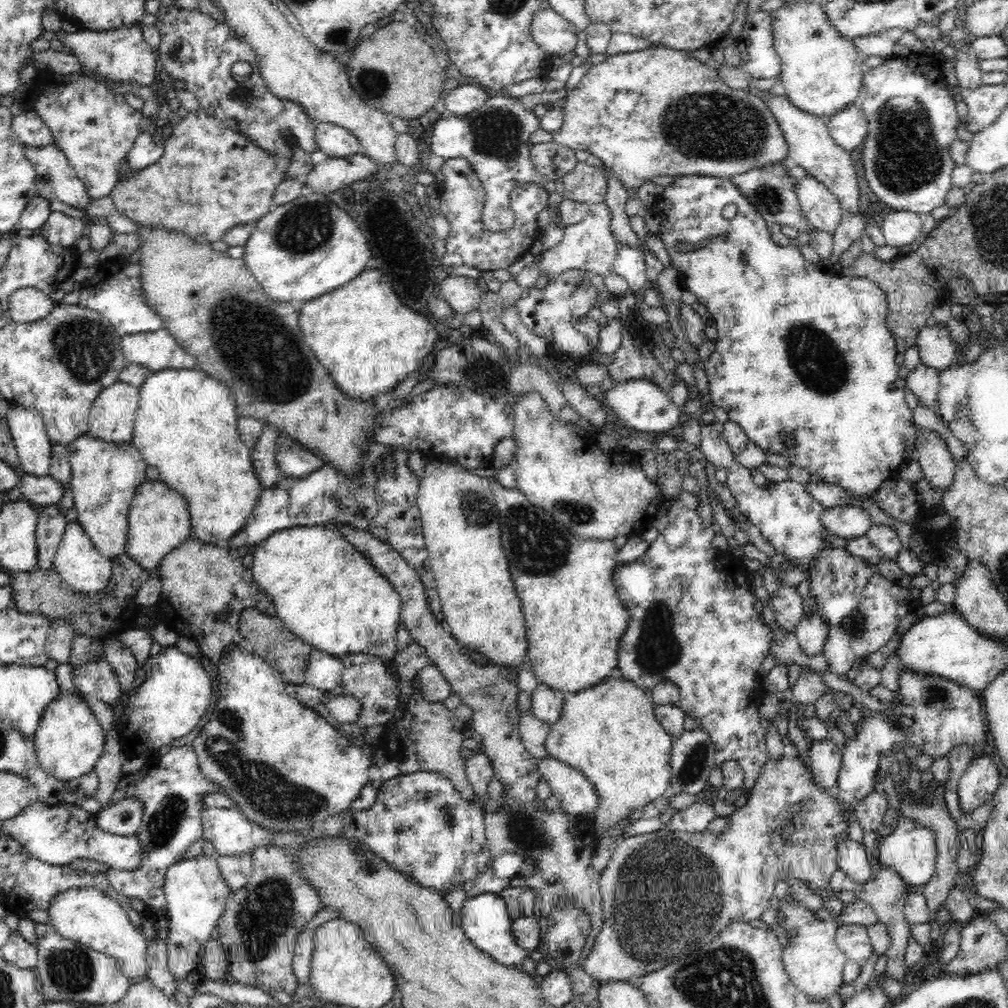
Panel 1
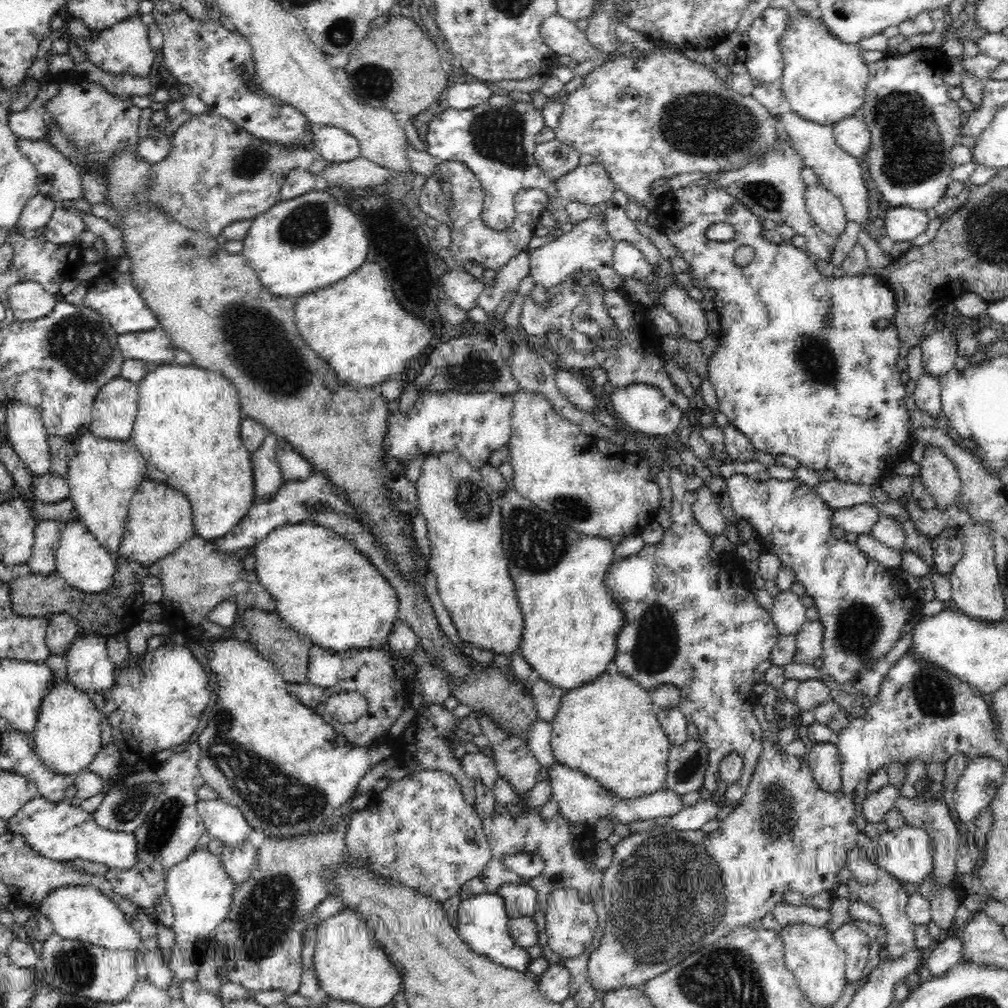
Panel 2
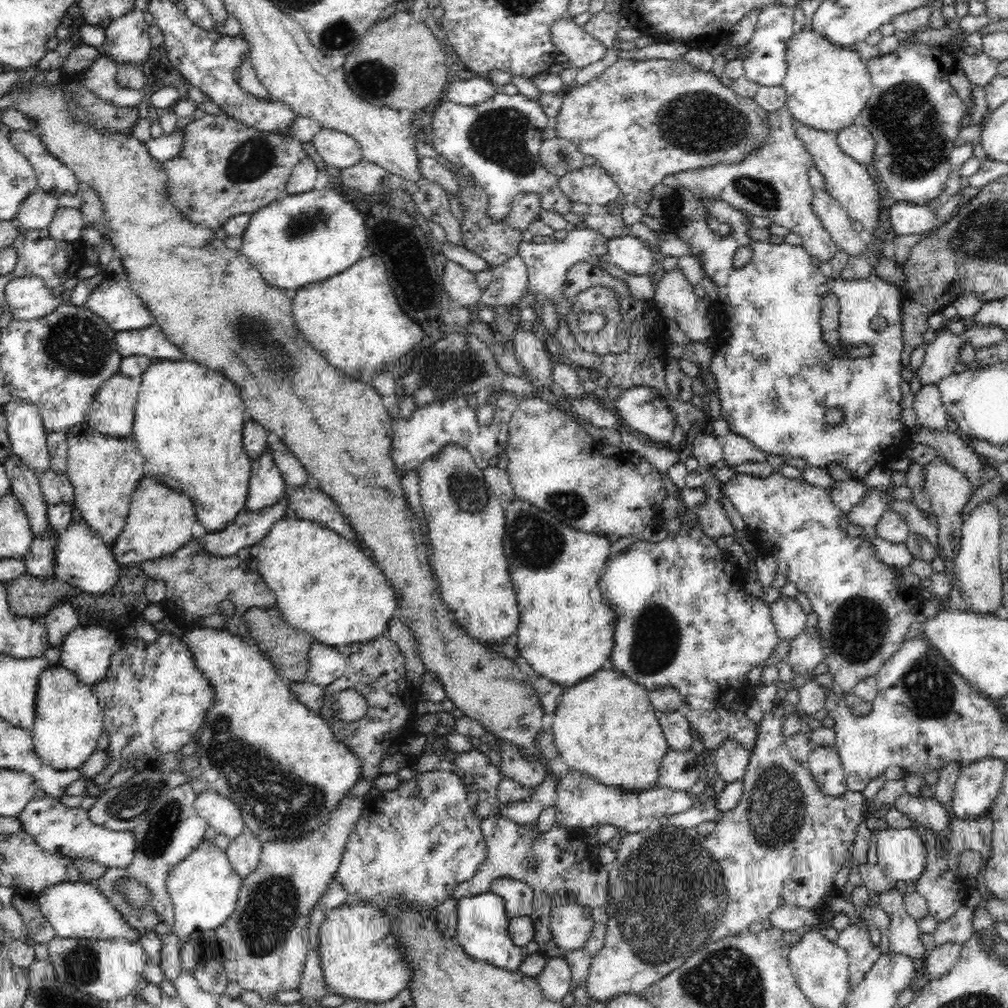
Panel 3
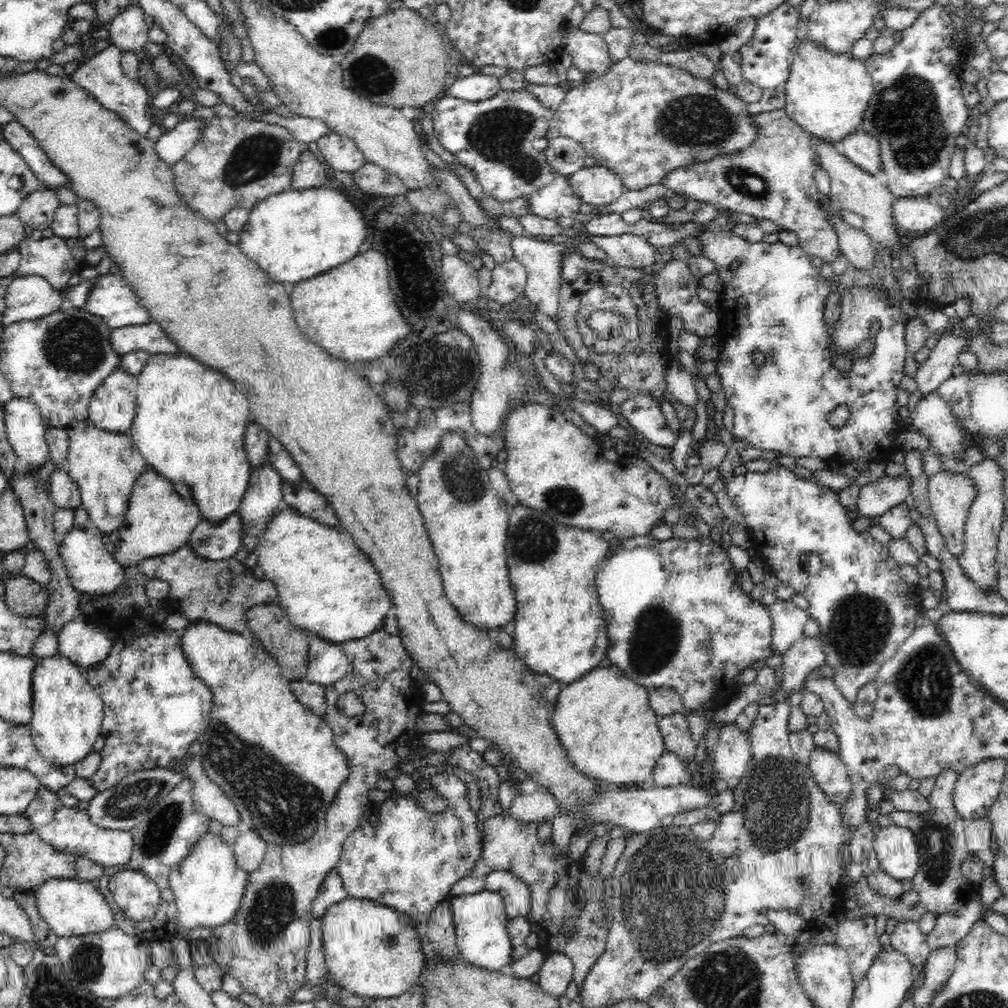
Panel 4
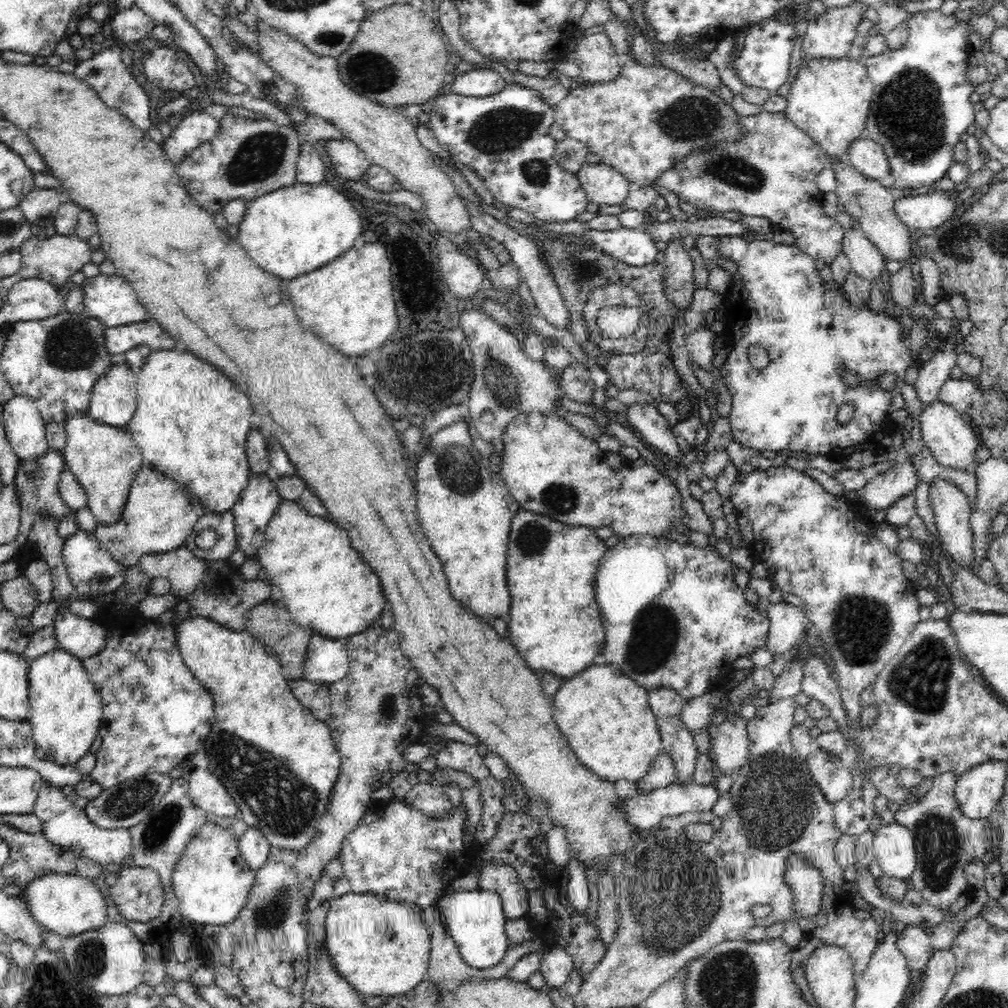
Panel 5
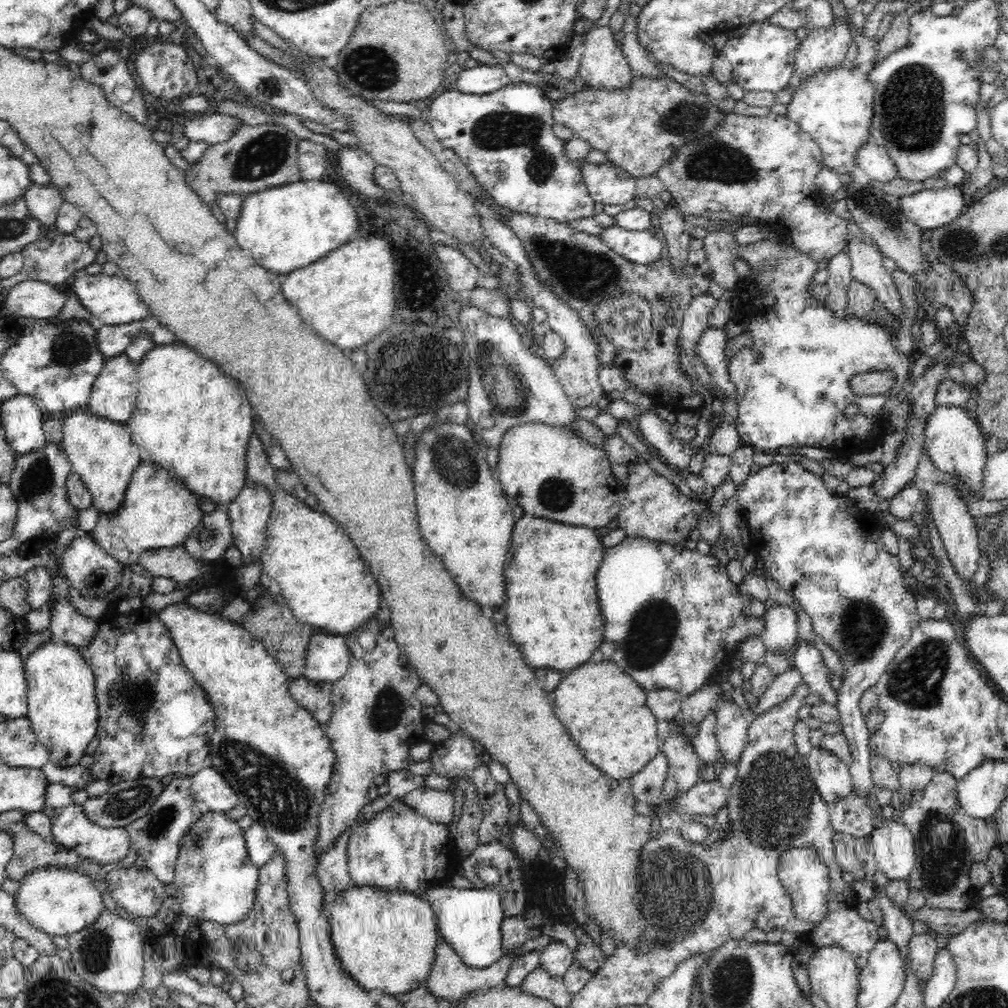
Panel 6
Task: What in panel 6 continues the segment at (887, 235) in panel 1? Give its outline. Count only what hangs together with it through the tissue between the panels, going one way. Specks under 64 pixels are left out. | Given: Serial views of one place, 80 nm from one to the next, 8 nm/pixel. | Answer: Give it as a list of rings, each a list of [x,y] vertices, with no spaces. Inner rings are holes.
[[[947,185],[901,197],[898,208],[914,225],[935,229],[959,217],[966,210],[965,201],[961,186]]]

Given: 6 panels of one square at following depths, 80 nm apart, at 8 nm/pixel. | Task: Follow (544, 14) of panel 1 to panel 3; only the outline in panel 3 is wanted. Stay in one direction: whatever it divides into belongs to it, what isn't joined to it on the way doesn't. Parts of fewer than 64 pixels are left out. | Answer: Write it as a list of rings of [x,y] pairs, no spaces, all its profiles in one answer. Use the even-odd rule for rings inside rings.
[[[560,18],[550,28],[554,48],[568,56],[572,66],[582,69],[604,58],[607,50],[602,42],[588,34],[572,18]]]

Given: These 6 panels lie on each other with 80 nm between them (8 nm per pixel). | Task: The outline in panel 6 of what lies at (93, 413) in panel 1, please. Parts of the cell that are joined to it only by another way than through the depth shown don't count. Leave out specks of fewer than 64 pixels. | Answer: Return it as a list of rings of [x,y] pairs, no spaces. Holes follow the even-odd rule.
[[[124,352],[105,360],[87,405],[100,418],[125,423],[136,408],[138,386],[137,367]]]

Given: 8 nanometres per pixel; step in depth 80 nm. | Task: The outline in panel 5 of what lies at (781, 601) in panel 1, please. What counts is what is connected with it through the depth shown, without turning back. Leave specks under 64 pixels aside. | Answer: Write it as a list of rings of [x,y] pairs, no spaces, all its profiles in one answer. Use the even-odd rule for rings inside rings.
[[[788,601],[770,603],[767,615],[770,626],[765,646],[773,655],[787,657],[802,640],[807,616],[801,608]]]

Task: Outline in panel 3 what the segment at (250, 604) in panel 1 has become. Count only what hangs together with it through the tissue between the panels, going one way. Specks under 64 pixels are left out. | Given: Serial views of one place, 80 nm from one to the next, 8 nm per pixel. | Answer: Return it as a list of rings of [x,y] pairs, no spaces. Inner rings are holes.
[[[196,538],[172,554],[141,562],[140,565],[150,579],[160,579],[166,584],[166,598],[161,605],[167,616],[177,620],[184,631],[194,627],[210,627],[219,631],[228,630],[246,640],[252,640],[243,619],[244,613],[252,607],[270,608],[277,604],[276,595],[267,587],[258,571],[250,570],[247,560],[241,560],[237,555],[210,556]],[[222,600],[230,600],[234,604],[235,613],[231,617],[220,613]]]

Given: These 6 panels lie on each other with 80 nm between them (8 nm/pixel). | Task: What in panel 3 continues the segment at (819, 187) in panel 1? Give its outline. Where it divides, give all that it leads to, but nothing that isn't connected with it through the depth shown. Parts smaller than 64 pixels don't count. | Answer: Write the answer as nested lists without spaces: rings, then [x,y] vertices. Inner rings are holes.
[[[814,190],[811,203],[822,226],[837,244],[837,250],[849,256],[865,253],[868,237],[864,233],[856,232],[852,227],[853,221],[838,200],[827,191]]]

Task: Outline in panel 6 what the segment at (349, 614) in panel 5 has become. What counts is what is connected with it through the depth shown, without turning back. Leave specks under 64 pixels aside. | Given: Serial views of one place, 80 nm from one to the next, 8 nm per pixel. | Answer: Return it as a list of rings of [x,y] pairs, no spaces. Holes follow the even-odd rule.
[[[253,434],[247,449],[245,484],[262,484],[273,495],[267,540],[260,558],[265,579],[277,580],[281,595],[298,621],[332,635],[358,630],[379,609],[380,586],[373,576],[370,578],[367,564],[343,526],[321,509],[308,507],[284,492],[275,479],[275,471],[262,440]]]

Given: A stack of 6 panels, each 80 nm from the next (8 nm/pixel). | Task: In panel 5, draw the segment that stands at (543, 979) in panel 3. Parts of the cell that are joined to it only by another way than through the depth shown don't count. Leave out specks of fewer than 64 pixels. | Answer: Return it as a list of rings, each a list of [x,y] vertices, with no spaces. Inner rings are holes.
[[[553,946],[543,952],[539,969],[550,987],[561,987],[574,967],[573,958],[568,951],[560,946]]]

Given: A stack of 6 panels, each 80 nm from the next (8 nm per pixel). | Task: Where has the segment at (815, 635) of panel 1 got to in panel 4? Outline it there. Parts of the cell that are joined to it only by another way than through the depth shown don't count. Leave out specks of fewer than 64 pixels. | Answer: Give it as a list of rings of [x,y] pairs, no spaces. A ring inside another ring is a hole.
[[[803,635],[782,656],[784,672],[780,690],[788,695],[796,690],[801,691],[800,684],[806,675],[826,663],[826,653],[818,637]]]

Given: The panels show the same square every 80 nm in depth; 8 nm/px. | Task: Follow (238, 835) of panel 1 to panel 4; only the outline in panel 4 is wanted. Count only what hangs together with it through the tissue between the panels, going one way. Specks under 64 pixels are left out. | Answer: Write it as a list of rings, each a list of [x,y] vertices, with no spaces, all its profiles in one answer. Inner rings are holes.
[[[191,761],[185,772],[187,778],[192,781],[192,801],[196,812],[222,823],[224,827],[241,824],[237,806],[216,785],[216,782],[206,775],[201,764],[198,766],[198,763]]]

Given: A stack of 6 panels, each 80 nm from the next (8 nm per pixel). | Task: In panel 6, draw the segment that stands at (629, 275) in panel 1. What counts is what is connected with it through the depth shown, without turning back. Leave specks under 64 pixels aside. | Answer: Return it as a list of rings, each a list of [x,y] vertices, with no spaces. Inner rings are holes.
[[[614,224],[598,237],[608,248],[636,264],[650,264],[665,255],[665,241],[655,230],[624,230]]]

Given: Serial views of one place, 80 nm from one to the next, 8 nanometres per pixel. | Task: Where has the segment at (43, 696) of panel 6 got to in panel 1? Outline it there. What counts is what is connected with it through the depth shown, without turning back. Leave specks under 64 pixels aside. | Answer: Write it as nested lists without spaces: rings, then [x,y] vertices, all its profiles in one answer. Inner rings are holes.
[[[61,692],[46,706],[34,735],[35,749],[42,768],[56,779],[69,782],[95,767],[106,738],[102,725],[98,723],[84,697],[80,693],[72,695]]]

